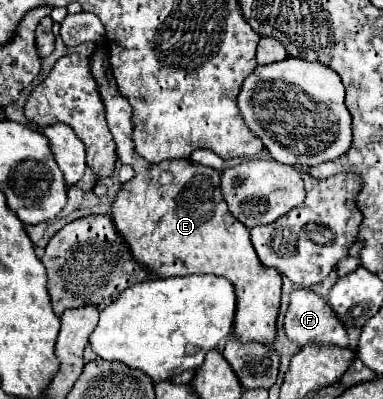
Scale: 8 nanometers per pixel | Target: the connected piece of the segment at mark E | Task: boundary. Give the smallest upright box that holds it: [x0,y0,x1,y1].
[89,43,281,345]

